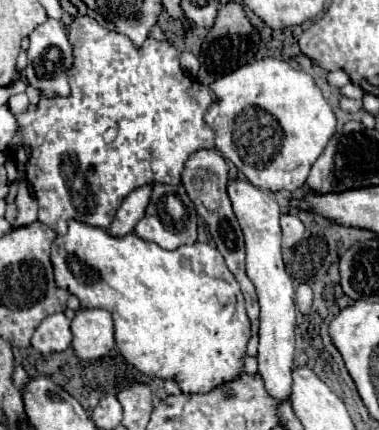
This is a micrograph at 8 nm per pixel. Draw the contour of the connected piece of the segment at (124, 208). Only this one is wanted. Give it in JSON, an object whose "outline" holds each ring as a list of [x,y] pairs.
{"outline":[[[145,184],[145,186],[139,186],[137,190],[133,190],[131,194],[125,196],[125,200],[121,202],[121,206],[115,214],[113,224],[107,228],[109,234],[123,236],[123,234],[133,232],[135,224],[145,214],[145,208],[147,208],[147,202],[149,202],[149,196],[151,196],[151,188],[153,188],[151,184]]]}

